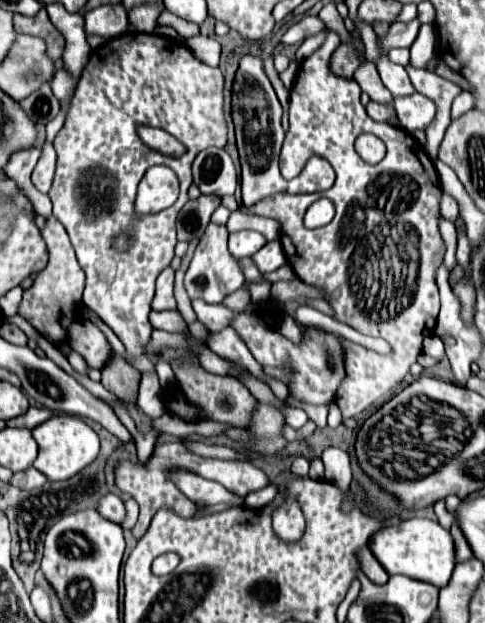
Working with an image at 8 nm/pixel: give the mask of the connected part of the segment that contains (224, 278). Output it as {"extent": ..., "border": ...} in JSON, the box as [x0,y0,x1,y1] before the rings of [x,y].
{"extent":[185,223,245,303],"border":[[[209,223],[205,235],[201,237],[193,261],[185,273],[185,289],[191,299],[203,299],[207,303],[221,303],[223,297],[237,291],[245,283],[237,259],[227,249],[227,227]]]}

